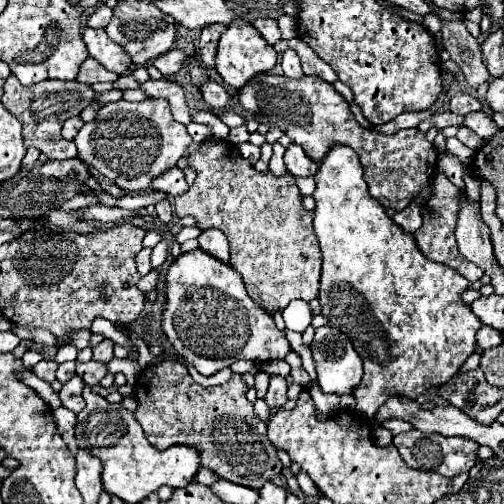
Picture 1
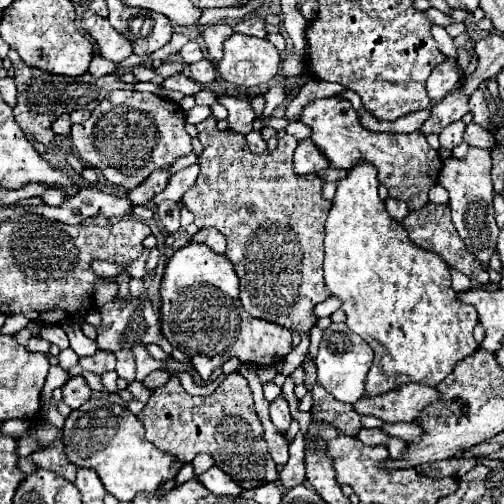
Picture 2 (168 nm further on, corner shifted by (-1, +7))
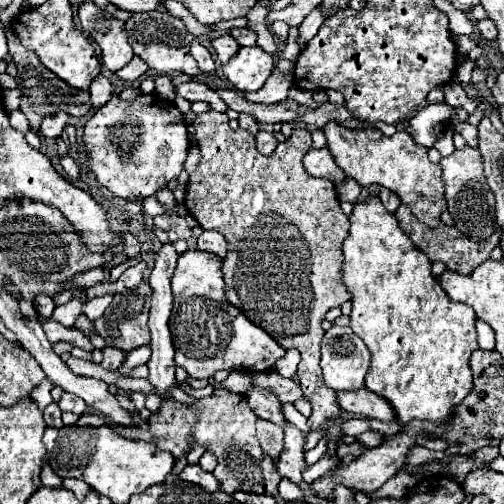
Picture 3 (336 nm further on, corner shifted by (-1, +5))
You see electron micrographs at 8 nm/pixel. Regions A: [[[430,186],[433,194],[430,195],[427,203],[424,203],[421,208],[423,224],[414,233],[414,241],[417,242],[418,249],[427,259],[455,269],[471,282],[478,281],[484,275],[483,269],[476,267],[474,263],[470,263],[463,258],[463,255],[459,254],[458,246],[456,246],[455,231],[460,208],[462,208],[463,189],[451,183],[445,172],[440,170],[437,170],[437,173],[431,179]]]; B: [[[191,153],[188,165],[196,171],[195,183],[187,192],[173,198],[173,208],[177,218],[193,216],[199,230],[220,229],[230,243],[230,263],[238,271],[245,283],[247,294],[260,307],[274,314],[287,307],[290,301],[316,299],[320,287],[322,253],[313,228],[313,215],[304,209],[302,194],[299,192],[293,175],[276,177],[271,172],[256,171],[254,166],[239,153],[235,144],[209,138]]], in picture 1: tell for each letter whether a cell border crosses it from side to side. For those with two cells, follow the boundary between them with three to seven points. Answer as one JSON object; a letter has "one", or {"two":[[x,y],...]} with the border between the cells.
{"A":"one","B":"one"}

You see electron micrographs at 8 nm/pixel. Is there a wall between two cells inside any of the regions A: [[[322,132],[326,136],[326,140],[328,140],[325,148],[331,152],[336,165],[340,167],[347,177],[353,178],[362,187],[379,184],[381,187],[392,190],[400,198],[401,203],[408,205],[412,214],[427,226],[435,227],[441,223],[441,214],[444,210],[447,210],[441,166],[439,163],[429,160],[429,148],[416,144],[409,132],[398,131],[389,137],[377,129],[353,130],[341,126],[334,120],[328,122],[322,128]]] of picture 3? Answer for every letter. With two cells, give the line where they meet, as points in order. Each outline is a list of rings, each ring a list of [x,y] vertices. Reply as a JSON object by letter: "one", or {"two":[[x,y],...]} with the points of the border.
{"A":"one"}

